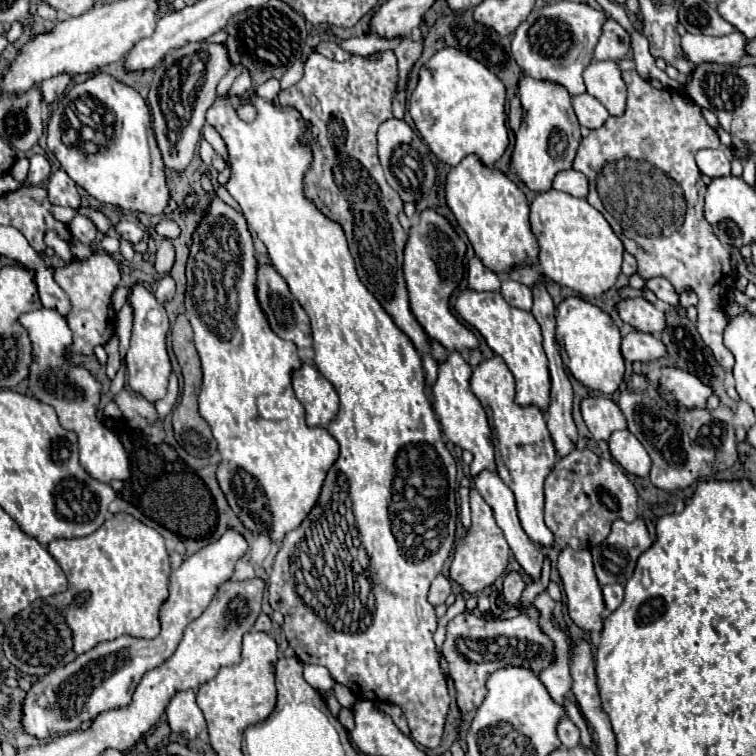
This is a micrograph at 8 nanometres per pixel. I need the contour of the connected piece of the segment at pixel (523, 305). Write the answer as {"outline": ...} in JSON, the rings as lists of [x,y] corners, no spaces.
{"outline":[[[502,280],[502,288],[500,288],[504,300],[520,310],[530,310],[532,308],[532,292],[528,286],[514,282],[514,280]]]}

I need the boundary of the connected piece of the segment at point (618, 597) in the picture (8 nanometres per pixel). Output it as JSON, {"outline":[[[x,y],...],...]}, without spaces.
{"outline":[[[620,584],[604,586],[602,594],[604,594],[604,602],[606,602],[606,614],[614,612],[622,604],[622,600],[624,600],[624,588]]]}

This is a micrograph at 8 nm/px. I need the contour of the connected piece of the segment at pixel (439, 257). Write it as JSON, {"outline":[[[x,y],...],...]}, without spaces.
{"outline":[[[424,210],[420,222],[410,228],[408,244],[404,250],[404,278],[410,294],[410,308],[424,332],[440,342],[448,352],[470,352],[478,348],[478,338],[472,330],[456,320],[450,312],[448,300],[464,274],[466,244],[458,238],[454,228],[434,210]]]}

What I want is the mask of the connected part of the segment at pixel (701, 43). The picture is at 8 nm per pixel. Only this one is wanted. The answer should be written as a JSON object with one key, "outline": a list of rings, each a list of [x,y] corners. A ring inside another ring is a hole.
{"outline":[[[734,30],[728,36],[704,36],[704,34],[684,34],[682,52],[684,58],[692,64],[718,62],[718,64],[738,64],[746,52],[746,36]]]}

